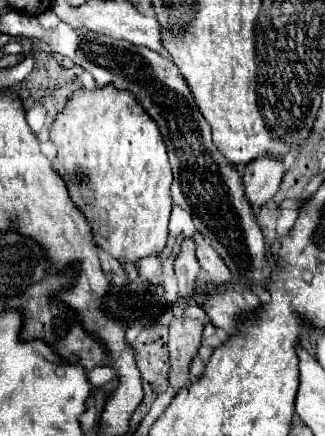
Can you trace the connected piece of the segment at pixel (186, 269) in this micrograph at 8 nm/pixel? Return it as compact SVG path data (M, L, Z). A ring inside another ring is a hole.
M187 237L181 241L181 251L179 251L173 267L175 267L177 281L179 281L179 295L187 297L189 291L193 289L195 277L201 273L197 259L193 259L193 237Z

